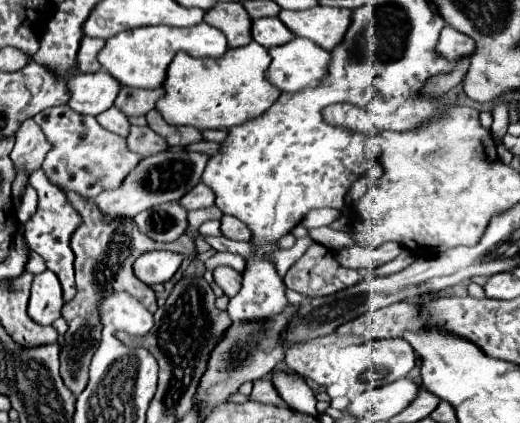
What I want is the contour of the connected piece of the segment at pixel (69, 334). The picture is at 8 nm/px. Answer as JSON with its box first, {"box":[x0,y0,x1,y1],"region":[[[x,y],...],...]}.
{"box":[60,191,196,395],"region":[[[70,191],[66,193],[66,197],[70,199],[72,207],[82,215],[84,221],[82,221],[82,227],[78,227],[78,231],[72,235],[72,249],[76,255],[74,267],[76,267],[76,291],[78,293],[62,309],[62,317],[68,323],[68,331],[64,335],[66,347],[60,351],[60,375],[66,383],[66,387],[74,395],[80,395],[80,391],[84,391],[84,387],[88,383],[90,359],[100,343],[102,323],[100,323],[100,311],[96,307],[98,307],[102,295],[126,291],[132,297],[136,297],[150,313],[154,313],[158,309],[156,295],[132,273],[134,259],[138,255],[142,255],[142,251],[152,251],[152,249],[170,249],[170,251],[178,251],[182,255],[186,255],[186,253],[194,255],[196,249],[194,249],[194,241],[186,239],[186,235],[182,235],[174,243],[164,243],[164,245],[154,243],[152,239],[146,239],[146,235],[140,233],[138,227],[134,227],[132,219],[118,219],[118,223],[102,223],[102,219],[98,219],[96,207],[90,207],[90,203],[86,203],[82,197],[78,197],[76,193],[70,193]]]}

